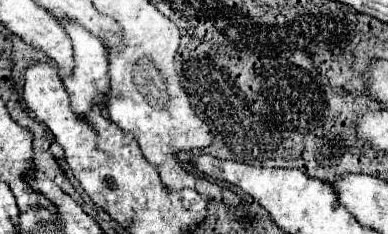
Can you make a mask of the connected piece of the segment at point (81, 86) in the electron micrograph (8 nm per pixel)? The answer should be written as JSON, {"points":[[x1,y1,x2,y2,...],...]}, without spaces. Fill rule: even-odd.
{"points":[[61,23,61,25,63,25,63,29,67,29,67,35,71,37,73,51,75,51,75,73,69,79,63,79,63,85,71,99,71,111,79,119,85,119,95,105,101,107,107,101,107,91,109,91,107,49,95,35,85,31,81,25,75,25,75,23]]}

